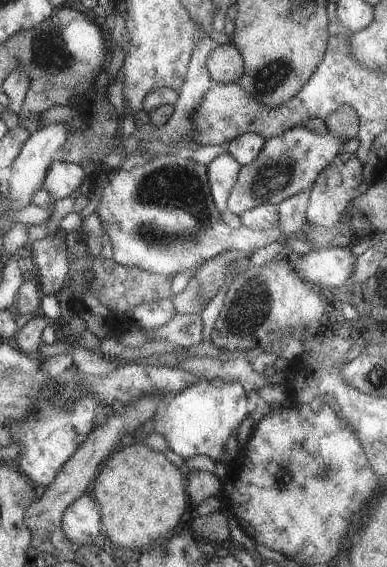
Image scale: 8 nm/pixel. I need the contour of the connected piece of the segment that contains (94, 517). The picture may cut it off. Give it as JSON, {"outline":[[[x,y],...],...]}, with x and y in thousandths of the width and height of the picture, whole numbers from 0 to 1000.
{"outline":[[[212,871],[165,899],[155,933],[176,954],[207,963],[230,963],[261,942],[253,892],[227,871]]]}

